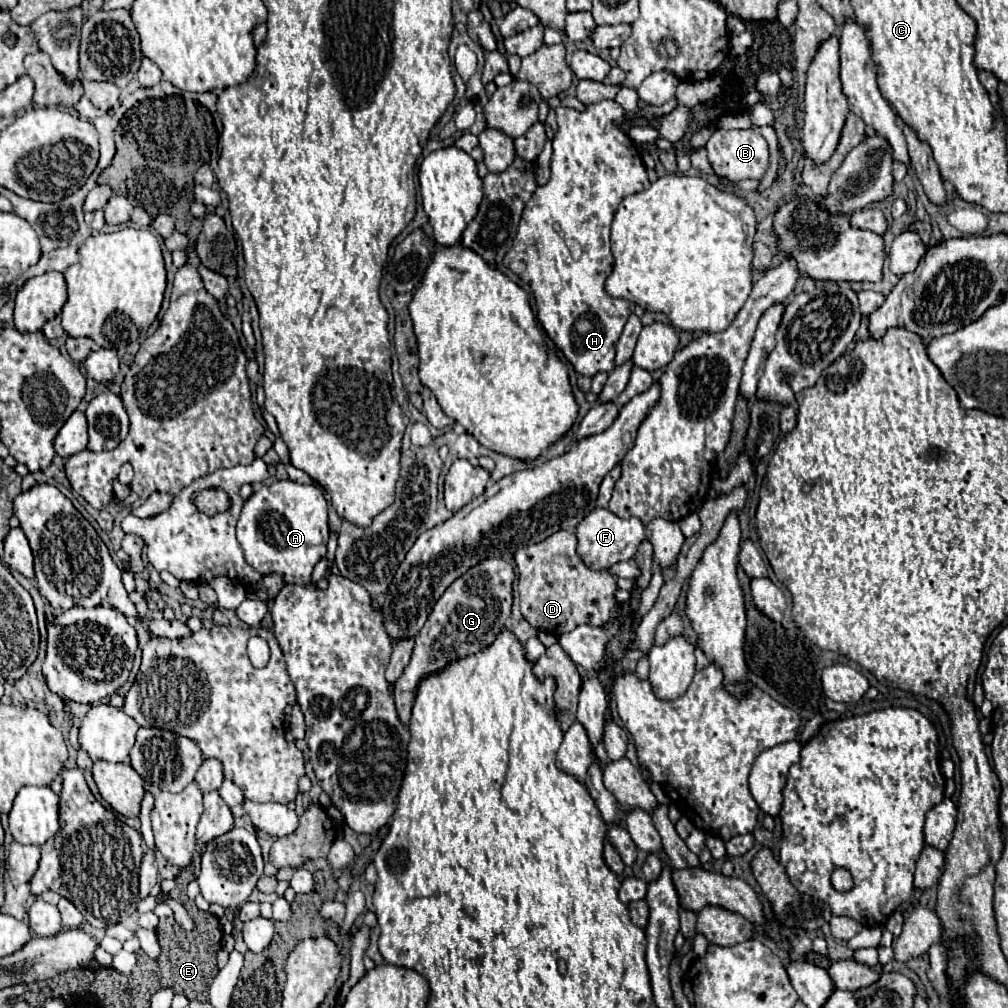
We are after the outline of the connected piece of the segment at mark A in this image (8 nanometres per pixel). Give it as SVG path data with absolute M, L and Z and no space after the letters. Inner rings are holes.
M275 481L253 493L237 521L237 541L243 547L245 561L263 575L281 573L285 583L307 585L315 563L325 555L329 541L327 501L317 485L299 485L295 481Z

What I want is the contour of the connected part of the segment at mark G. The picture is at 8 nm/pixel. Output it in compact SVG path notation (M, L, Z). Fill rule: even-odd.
M489 557L483 559L479 565L471 567L459 579L455 579L441 595L441 599L435 603L425 627L415 637L413 657L395 685L395 709L399 721L405 727L411 717L411 703L415 697L417 683L425 675L443 669L447 663L459 657L473 655L495 641L497 633L503 629L503 625L509 621L511 615L513 581L515 581L513 565L505 559Z

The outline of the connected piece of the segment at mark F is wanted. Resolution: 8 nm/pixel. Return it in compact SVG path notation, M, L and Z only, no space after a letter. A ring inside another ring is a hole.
M595 507L579 525L577 525L577 551L581 559L593 569L609 569L619 561L627 561L635 555L639 543L647 539L645 525L637 517L619 519L615 513L603 507Z

